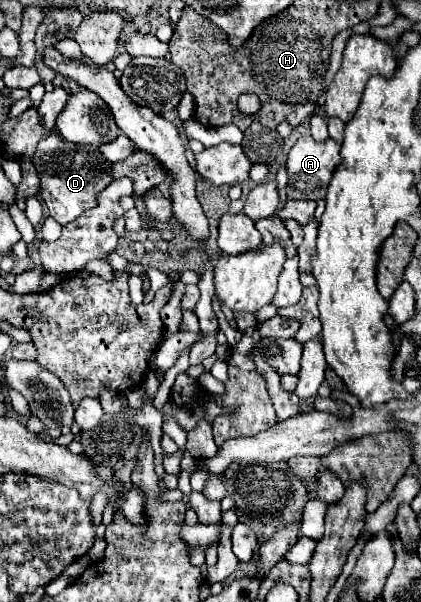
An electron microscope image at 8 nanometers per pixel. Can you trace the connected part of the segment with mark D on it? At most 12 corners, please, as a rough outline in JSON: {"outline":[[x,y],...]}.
{"outline":[[55,133],[37,145],[41,197],[61,225],[113,181],[99,149]]}

